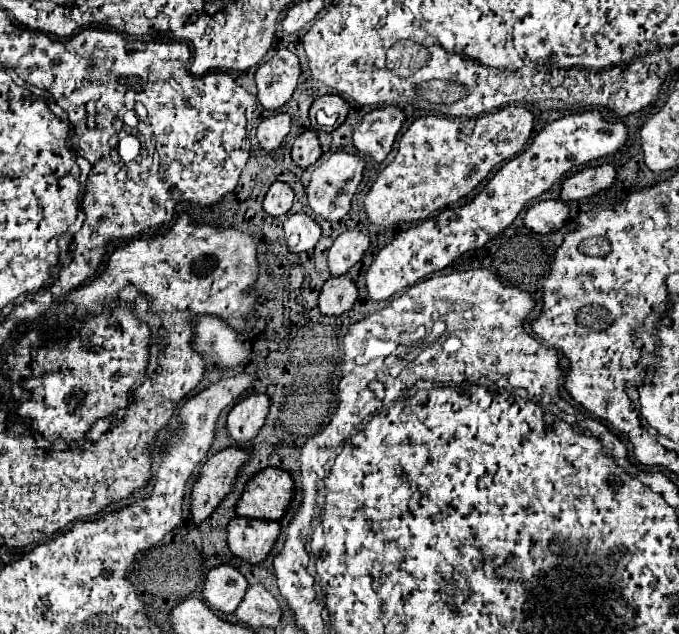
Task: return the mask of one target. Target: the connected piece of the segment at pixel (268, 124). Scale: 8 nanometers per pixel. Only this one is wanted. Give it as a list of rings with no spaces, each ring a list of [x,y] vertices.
[[[276,113],[272,117],[262,119],[262,123],[256,129],[256,137],[258,137],[258,143],[262,145],[262,149],[264,151],[278,149],[290,131],[290,123],[292,123],[292,119],[288,113]]]

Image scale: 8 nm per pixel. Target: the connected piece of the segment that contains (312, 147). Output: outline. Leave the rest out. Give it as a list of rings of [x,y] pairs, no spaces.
[[[314,129],[304,131],[302,135],[296,137],[294,145],[292,145],[292,161],[298,167],[310,167],[314,165],[322,155],[320,143],[318,143],[318,133]]]

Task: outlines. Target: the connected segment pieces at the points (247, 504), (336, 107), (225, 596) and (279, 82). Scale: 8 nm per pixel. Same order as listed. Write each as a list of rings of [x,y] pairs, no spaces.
[[[268,467],[248,481],[236,513],[250,519],[280,521],[294,497],[294,481],[290,471]]]
[[[324,95],[318,97],[309,110],[309,117],[315,118],[317,123],[321,126],[334,126],[335,124],[342,123],[348,115],[350,105],[338,97],[338,95]]]
[[[220,565],[206,575],[202,593],[212,609],[222,613],[234,613],[246,589],[248,589],[248,581],[238,569],[230,565]]]
[[[278,49],[272,59],[256,71],[258,99],[264,109],[280,109],[294,93],[300,75],[298,57],[288,49]]]

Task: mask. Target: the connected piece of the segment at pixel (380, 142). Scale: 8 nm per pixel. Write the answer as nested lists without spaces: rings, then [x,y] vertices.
[[[396,105],[380,107],[366,113],[352,135],[360,155],[376,163],[382,163],[390,153],[404,121],[406,121],[406,115]]]

